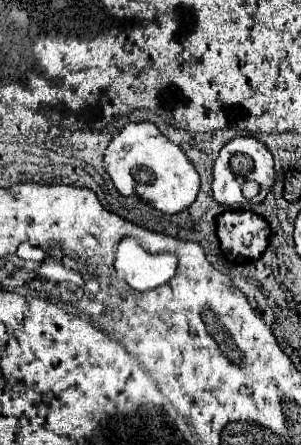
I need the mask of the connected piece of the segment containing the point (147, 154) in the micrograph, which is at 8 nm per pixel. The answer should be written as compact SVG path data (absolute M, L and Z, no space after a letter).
M152 122L128 124L106 148L104 168L122 196L138 196L152 202L164 214L186 210L200 192L200 178L194 164Z

